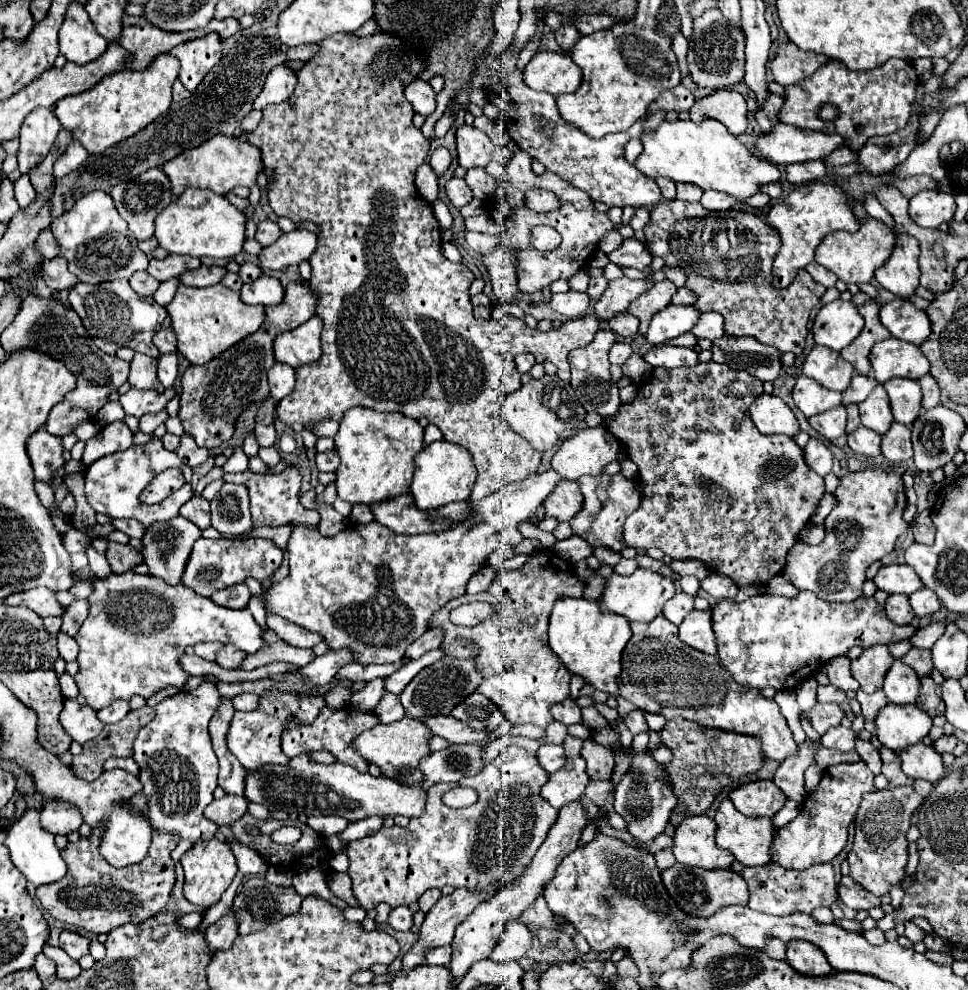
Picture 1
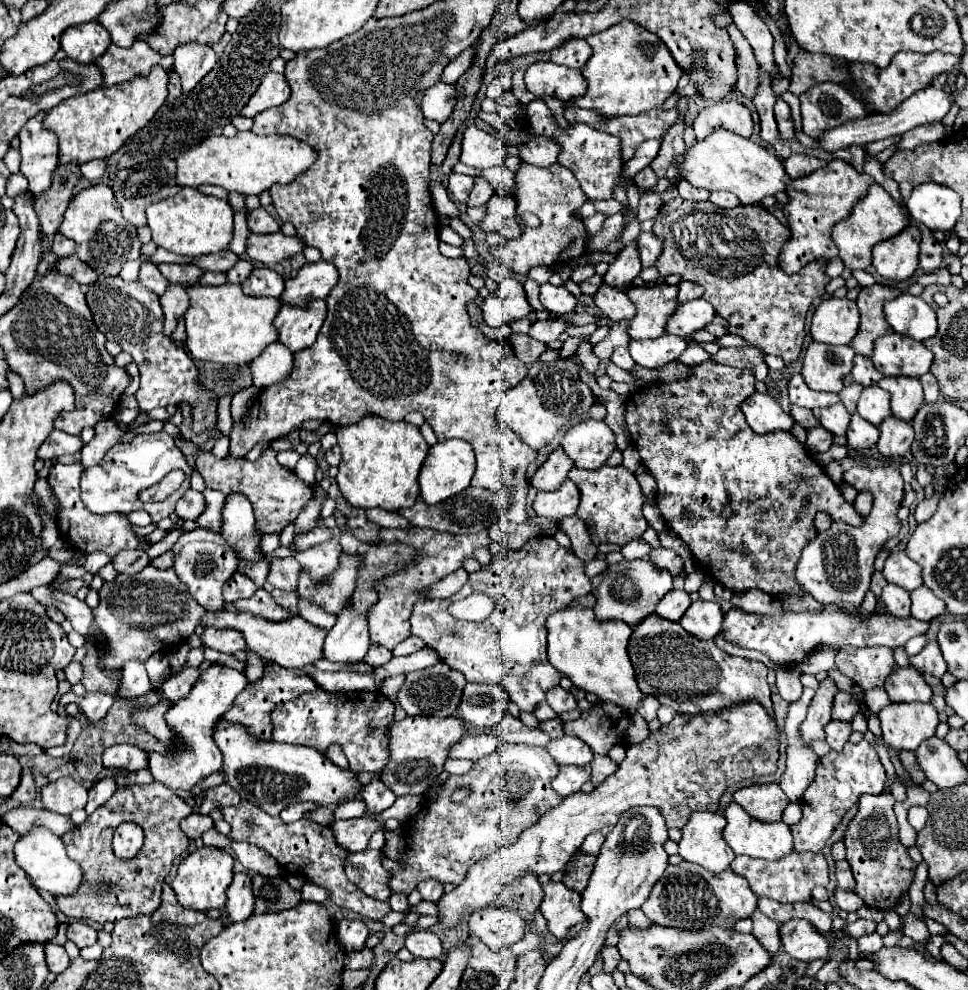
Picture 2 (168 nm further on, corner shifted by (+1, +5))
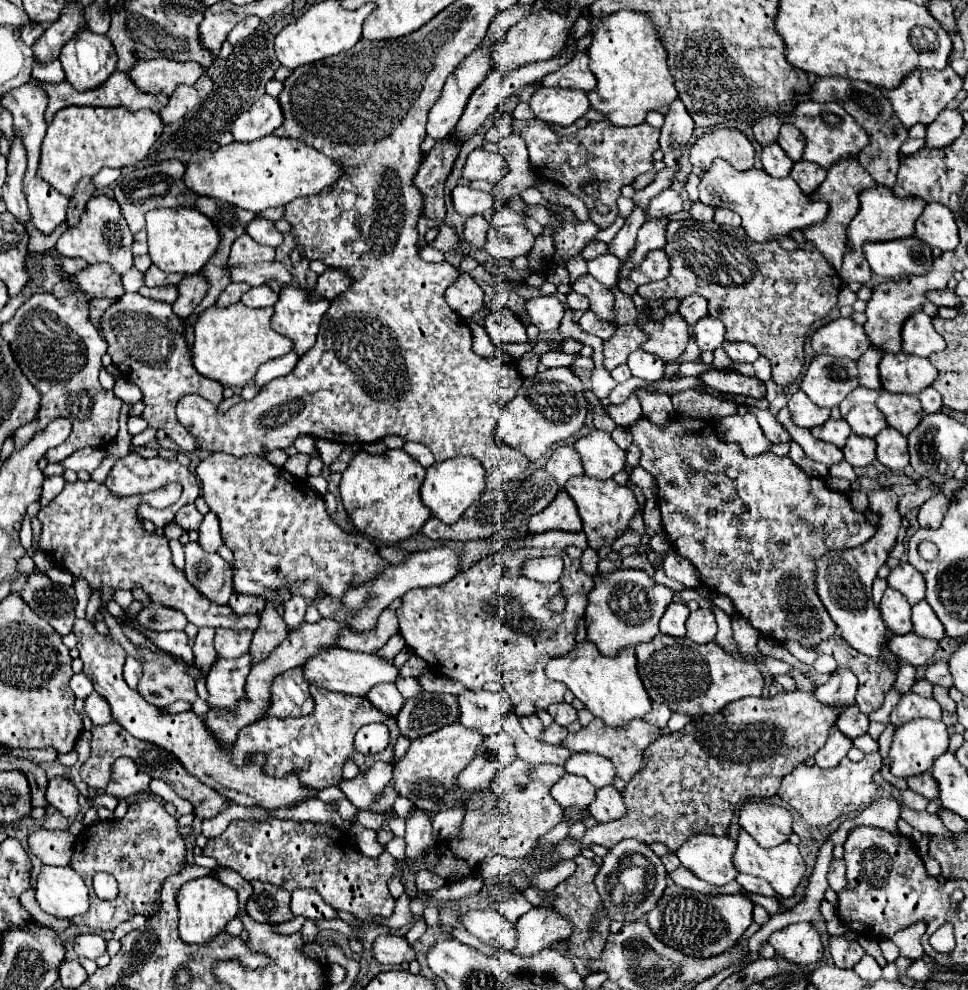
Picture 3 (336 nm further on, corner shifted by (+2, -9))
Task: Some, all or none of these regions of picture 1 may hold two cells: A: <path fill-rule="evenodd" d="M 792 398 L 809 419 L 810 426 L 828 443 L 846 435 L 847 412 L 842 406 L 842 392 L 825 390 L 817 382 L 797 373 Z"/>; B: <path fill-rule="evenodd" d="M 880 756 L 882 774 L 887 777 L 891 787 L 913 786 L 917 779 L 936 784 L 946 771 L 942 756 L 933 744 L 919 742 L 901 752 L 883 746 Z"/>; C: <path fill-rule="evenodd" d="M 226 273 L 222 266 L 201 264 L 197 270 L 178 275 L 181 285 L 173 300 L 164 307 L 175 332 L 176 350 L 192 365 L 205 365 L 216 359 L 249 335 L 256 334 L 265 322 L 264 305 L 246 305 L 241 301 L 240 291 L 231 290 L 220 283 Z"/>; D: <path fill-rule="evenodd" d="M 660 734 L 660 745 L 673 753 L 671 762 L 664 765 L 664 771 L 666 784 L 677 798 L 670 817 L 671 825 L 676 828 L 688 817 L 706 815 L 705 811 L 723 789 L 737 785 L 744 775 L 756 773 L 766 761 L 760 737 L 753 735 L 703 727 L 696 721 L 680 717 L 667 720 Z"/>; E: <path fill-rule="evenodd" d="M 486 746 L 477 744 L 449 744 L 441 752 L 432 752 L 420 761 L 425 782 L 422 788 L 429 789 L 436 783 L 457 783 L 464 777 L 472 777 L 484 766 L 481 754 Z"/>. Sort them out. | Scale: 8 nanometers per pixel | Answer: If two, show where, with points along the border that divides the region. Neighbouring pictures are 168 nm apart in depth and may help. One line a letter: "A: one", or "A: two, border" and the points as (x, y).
A: two, border (841, 406), (835, 406), (812, 414), (808, 418)
B: two, border (898, 752), (901, 769), (909, 777), (916, 779)
C: two, border (219, 283), (203, 287), (181, 284)
D: one
E: one

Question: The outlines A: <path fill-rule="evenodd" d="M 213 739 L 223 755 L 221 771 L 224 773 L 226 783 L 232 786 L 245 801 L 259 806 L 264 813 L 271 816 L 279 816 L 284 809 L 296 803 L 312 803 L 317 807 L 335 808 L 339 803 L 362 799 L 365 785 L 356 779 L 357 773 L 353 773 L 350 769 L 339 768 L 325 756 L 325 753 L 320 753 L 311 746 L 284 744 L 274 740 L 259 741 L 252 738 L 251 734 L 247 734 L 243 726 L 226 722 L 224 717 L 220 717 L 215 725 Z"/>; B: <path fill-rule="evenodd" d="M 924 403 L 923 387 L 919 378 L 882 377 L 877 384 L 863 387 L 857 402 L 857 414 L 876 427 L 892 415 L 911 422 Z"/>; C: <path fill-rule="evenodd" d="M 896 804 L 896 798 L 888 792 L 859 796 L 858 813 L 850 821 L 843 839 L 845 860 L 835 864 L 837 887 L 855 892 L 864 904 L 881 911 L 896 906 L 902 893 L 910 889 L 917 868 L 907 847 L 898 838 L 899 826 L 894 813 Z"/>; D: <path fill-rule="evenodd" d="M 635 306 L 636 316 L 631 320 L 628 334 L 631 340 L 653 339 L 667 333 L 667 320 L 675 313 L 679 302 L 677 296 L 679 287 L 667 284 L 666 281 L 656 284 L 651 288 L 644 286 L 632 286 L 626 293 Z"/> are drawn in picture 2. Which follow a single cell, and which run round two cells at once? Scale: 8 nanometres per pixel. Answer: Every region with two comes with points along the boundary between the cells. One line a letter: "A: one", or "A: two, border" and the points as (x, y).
A: one
B: two, border (877, 385), (888, 394), (892, 414)
C: two, border (846, 859), (855, 882), (852, 887), (853, 891)
D: one

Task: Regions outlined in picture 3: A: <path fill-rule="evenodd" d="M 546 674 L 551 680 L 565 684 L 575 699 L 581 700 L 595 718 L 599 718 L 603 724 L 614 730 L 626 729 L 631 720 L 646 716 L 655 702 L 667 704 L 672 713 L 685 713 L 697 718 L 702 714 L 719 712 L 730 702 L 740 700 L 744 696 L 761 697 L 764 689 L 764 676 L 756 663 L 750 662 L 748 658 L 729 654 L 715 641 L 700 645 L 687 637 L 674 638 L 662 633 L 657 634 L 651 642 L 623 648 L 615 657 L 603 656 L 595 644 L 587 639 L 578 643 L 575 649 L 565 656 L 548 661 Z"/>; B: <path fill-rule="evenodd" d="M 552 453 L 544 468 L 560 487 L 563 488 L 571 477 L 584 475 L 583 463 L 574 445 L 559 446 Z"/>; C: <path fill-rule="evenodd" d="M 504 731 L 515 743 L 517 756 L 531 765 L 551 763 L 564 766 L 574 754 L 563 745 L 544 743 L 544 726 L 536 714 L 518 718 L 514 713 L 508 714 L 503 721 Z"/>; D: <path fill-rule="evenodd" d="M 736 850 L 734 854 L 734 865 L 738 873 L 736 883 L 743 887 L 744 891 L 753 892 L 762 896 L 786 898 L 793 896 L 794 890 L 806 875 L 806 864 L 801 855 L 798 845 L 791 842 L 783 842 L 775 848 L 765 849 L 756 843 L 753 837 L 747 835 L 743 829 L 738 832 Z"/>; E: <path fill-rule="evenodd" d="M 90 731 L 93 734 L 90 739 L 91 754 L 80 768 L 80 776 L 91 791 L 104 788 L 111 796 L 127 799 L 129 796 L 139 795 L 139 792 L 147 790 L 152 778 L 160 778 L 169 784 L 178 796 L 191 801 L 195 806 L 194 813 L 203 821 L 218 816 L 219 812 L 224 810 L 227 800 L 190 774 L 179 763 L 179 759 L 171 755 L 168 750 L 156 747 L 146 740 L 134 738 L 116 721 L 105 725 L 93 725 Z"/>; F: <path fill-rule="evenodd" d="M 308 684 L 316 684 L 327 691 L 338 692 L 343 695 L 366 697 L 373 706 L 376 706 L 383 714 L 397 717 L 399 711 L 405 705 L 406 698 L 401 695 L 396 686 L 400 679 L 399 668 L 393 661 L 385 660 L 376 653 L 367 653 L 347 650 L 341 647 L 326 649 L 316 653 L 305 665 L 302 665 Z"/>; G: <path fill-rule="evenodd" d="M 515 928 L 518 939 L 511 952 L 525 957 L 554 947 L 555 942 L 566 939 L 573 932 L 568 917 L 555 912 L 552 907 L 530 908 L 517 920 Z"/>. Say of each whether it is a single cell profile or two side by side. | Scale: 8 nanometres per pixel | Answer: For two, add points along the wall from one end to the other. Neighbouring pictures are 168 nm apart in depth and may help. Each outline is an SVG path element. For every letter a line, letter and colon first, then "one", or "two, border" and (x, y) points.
A: two, border (634, 646), (637, 673), (652, 702)
B: one
C: two, border (520, 719), (519, 723), (522, 729), (529, 736), (541, 741)
D: two, border (738, 873), (749, 873), (764, 879), (776, 893)
E: two, border (151, 778), (127, 756), (122, 756), (111, 765), (111, 776), (104, 789)
F: two, border (395, 684), (381, 682), (375, 685), (366, 696)
G: one

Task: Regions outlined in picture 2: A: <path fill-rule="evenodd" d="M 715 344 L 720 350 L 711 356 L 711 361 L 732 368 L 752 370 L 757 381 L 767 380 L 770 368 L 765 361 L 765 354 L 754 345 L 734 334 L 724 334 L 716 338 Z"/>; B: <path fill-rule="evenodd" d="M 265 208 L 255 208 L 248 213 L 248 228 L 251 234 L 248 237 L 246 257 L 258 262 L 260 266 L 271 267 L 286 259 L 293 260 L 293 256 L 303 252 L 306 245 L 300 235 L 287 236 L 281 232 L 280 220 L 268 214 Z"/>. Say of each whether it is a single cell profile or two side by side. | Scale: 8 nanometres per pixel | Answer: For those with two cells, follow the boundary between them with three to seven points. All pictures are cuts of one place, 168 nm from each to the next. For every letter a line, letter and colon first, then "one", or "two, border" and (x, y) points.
A: two, border (748, 345), (722, 346), (720, 348)
B: two, border (280, 231), (265, 233), (251, 233)

